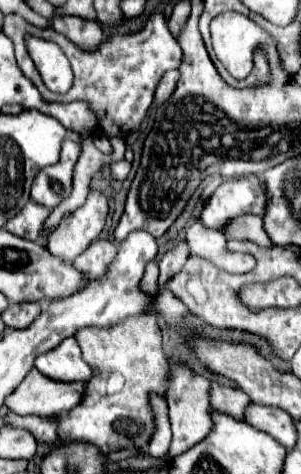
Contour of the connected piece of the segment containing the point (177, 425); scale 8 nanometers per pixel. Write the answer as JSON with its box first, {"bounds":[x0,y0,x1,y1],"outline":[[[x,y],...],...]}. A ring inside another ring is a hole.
{"bounds":[166,366,212,456],"outline":[[[172,366],[172,384],[168,388],[168,416],[172,424],[172,446],[166,456],[174,456],[190,450],[212,430],[212,406],[210,406],[210,382],[184,366]]]}

